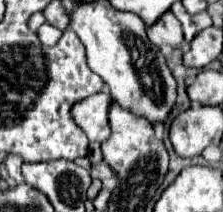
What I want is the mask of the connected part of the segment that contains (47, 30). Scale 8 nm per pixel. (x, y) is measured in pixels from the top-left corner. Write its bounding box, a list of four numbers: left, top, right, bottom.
[37,24,61,46]

